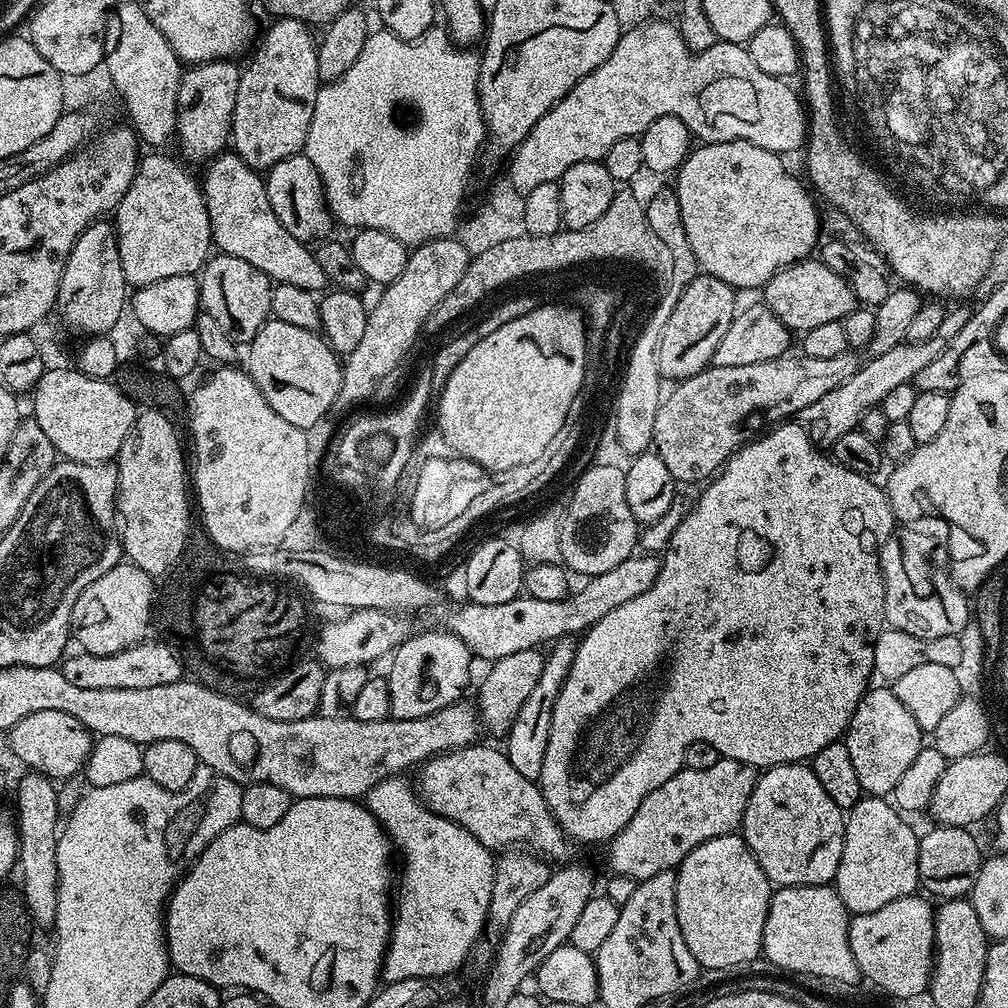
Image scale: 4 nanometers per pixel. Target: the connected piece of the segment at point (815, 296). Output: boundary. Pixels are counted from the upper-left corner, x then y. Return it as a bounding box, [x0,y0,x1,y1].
[762,258,858,334]

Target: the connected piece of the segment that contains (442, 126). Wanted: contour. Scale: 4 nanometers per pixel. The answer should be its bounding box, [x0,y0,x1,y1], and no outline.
[304,26,480,246]

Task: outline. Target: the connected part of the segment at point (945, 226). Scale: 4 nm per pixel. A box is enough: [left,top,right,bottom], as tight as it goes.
[802,58,999,298]

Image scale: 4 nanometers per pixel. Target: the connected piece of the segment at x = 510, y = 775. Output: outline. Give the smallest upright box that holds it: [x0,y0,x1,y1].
[418,742,573,862]

